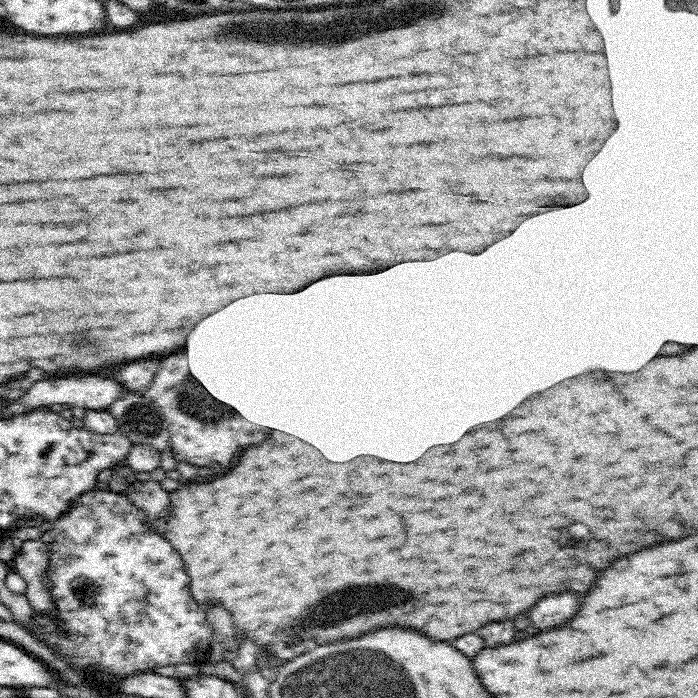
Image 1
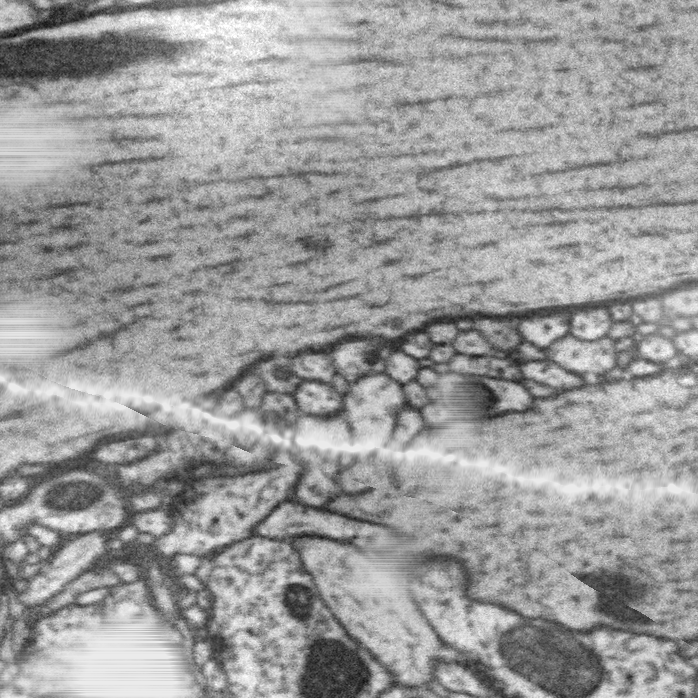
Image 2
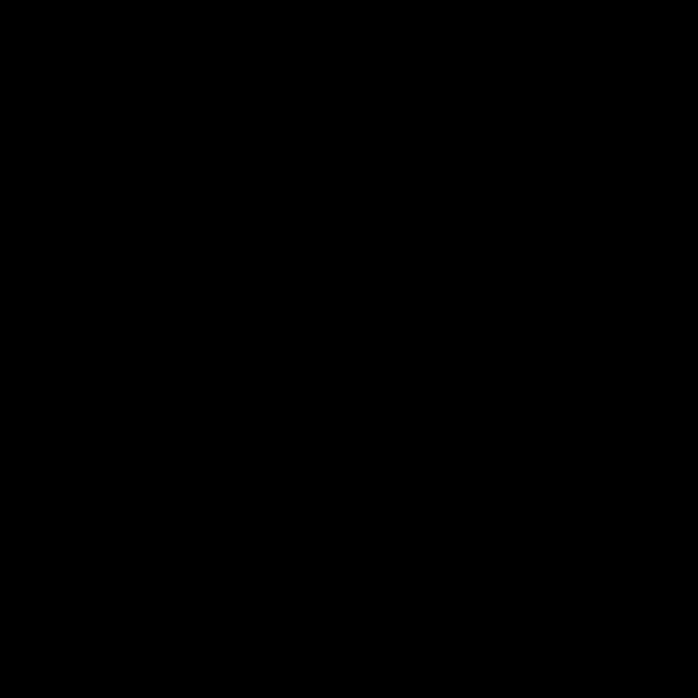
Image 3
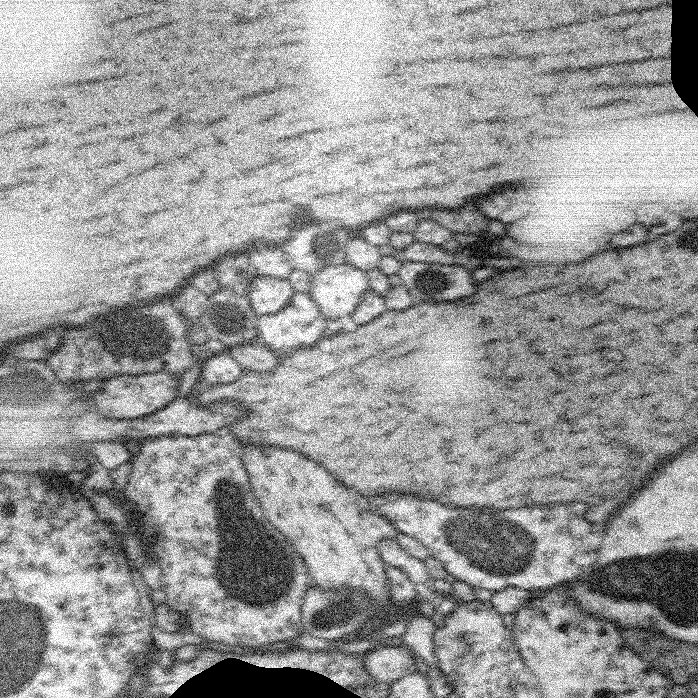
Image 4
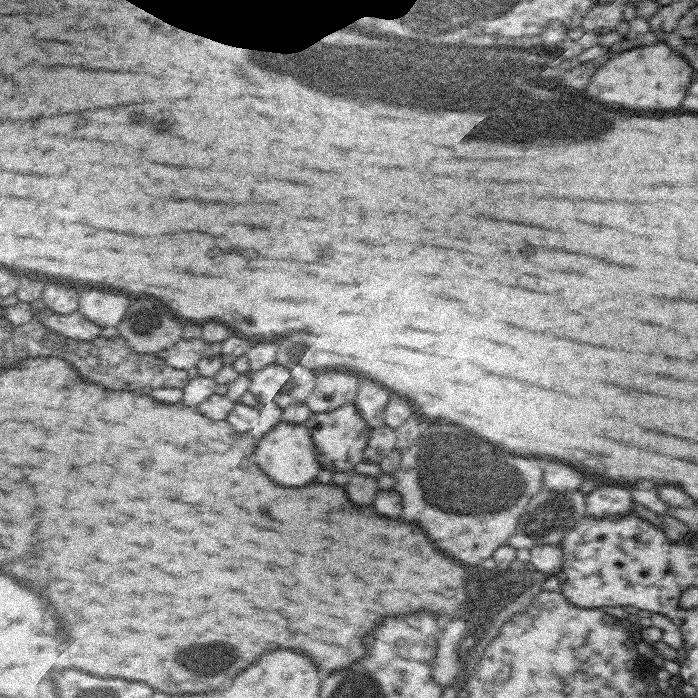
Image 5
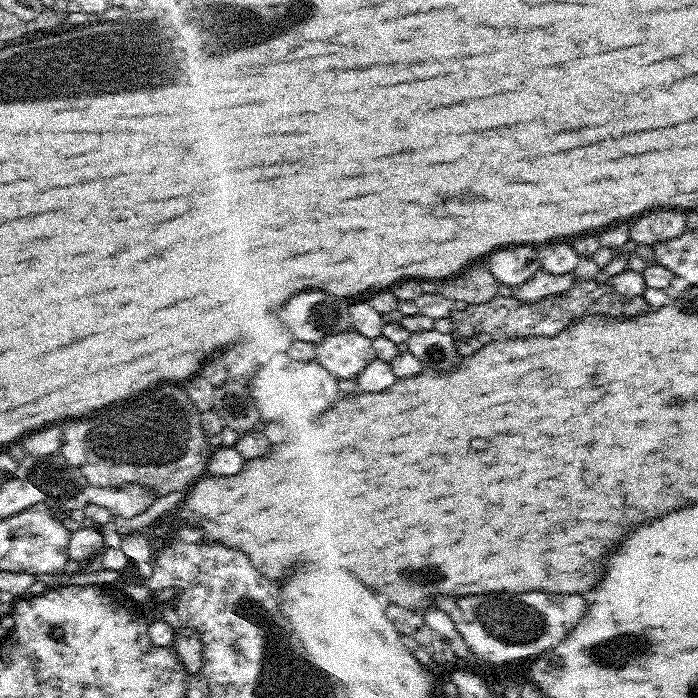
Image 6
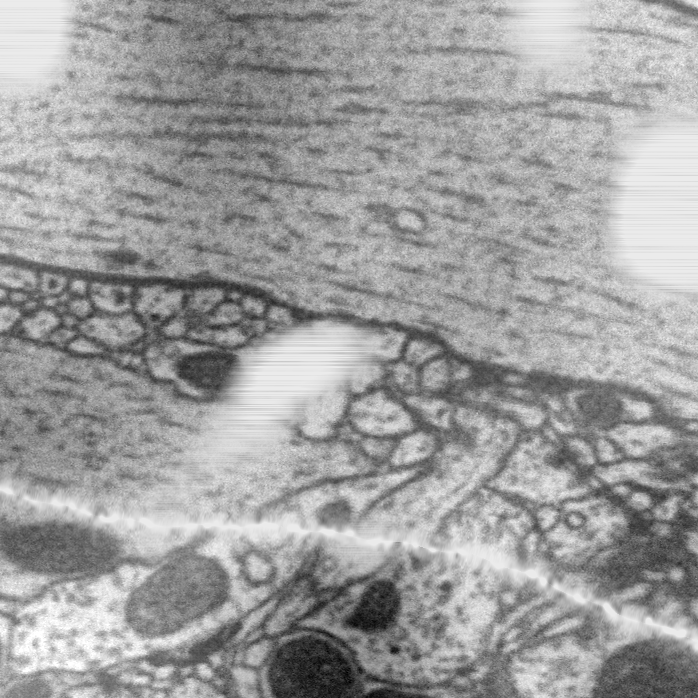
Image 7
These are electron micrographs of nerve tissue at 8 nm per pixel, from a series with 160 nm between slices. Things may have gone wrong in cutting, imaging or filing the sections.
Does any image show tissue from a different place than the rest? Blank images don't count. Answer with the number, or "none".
none

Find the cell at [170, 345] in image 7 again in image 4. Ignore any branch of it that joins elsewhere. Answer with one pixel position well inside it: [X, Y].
[428, 283]

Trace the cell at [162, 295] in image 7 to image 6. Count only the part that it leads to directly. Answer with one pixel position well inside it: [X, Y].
[513, 269]

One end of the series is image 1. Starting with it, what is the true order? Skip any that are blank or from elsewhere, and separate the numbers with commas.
1, 5, 6, 4, 2, 7

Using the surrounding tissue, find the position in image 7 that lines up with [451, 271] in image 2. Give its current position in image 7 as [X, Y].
[240, 242]

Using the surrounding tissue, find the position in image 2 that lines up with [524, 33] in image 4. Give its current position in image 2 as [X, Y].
[584, 151]

